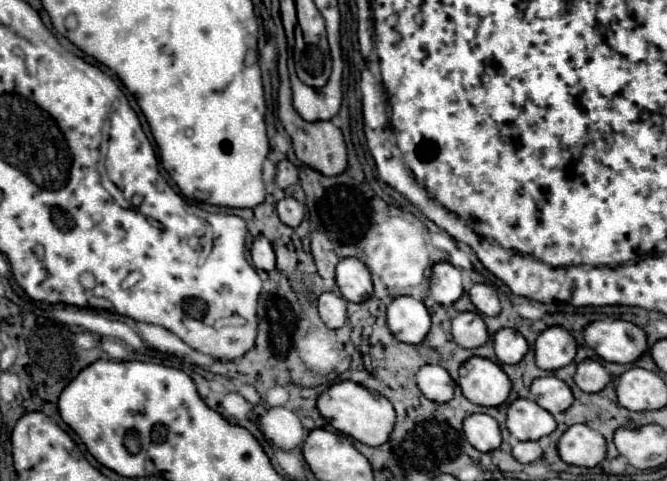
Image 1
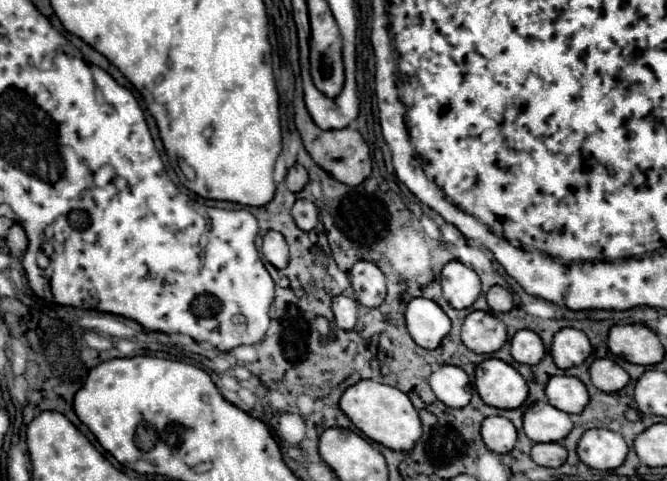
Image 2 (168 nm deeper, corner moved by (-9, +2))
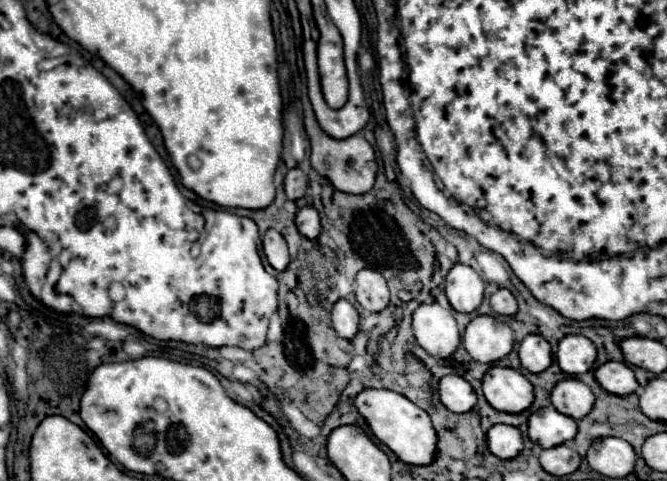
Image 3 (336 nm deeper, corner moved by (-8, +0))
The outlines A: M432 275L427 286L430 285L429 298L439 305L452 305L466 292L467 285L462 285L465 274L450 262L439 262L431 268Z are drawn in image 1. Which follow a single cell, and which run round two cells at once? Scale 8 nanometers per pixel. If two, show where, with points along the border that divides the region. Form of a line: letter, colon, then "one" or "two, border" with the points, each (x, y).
A: one

